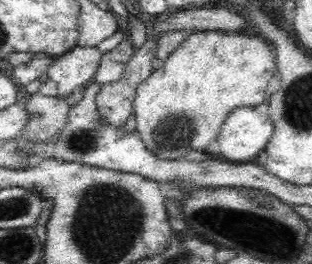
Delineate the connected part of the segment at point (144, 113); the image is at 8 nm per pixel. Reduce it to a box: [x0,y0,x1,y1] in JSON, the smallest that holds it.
[133,31,277,160]

